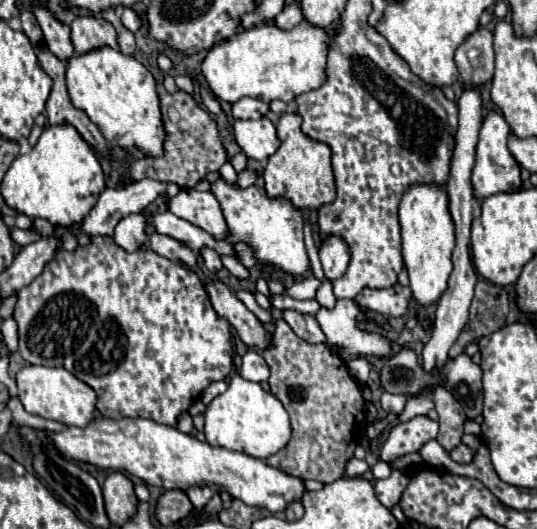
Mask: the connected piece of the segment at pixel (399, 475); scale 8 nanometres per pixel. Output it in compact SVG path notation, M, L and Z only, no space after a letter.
M395 468L389 478L375 482L375 496L377 496L377 500L379 500L385 508L391 510L393 506L399 504L401 494L403 494L403 490L407 488L407 482L409 482L407 470Z

